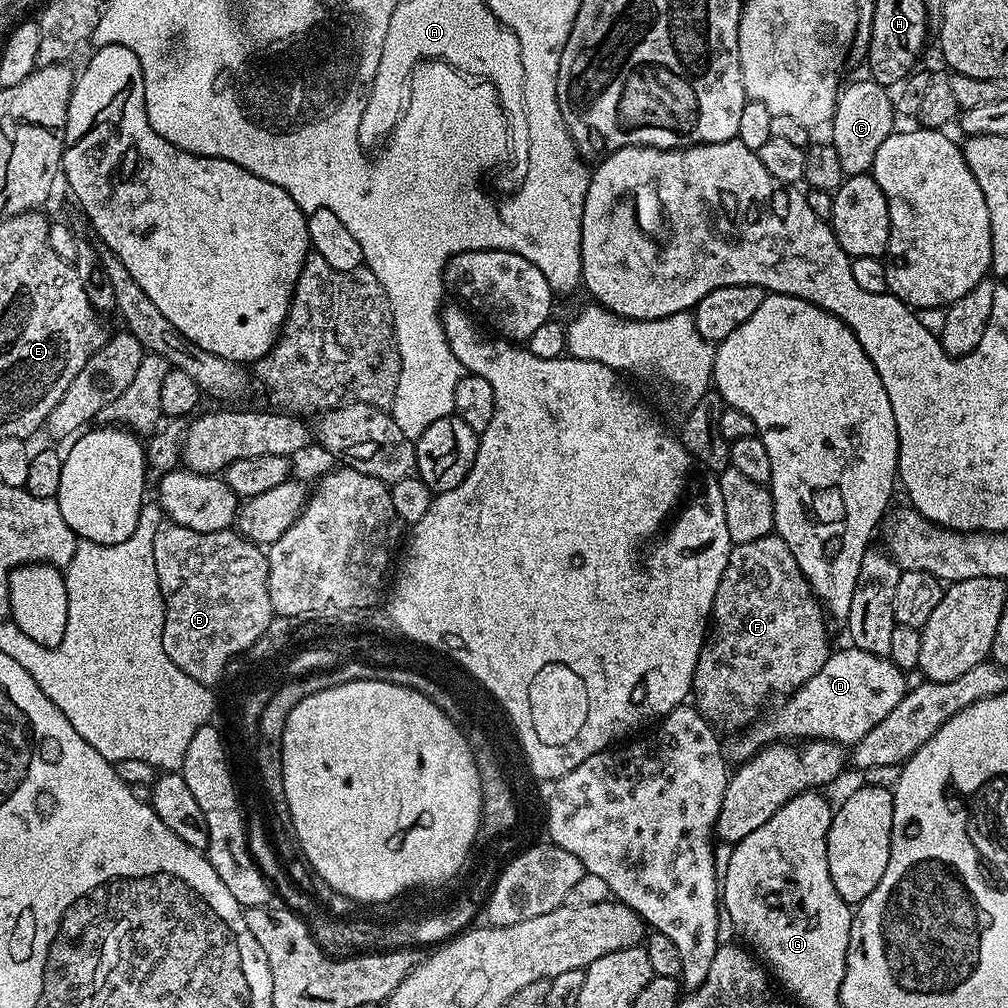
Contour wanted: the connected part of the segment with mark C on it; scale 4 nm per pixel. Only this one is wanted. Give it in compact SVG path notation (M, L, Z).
M865 78L865 80L856 80L853 84L845 83L840 95L837 96L836 112L830 121L830 129L832 128L830 143L832 149L838 154L838 162L842 162L845 177L871 173L874 154L878 154L878 146L882 146L882 142L886 142L886 138L892 135L894 131L892 123L897 123L898 117L894 111L893 97L890 92L888 96L888 92L889 89L877 80Z

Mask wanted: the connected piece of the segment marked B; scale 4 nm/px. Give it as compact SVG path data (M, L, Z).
M164 518L158 526L158 534L154 534L154 570L164 599L162 646L170 662L199 684L216 686L220 679L225 679L229 665L236 660L235 656L252 649L274 618L265 549L236 530L199 532Z

